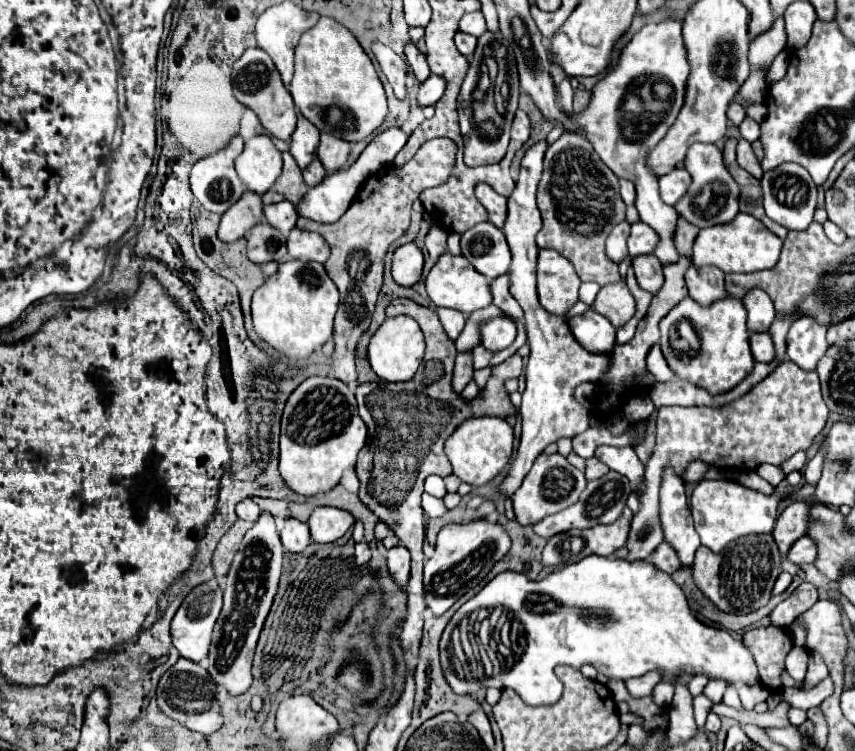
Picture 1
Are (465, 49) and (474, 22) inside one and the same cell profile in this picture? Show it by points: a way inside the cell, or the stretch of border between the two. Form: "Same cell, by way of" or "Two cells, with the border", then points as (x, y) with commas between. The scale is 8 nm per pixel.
Two cells, with the border (458, 30), (463, 31), (465, 34), (475, 35), (477, 38)

